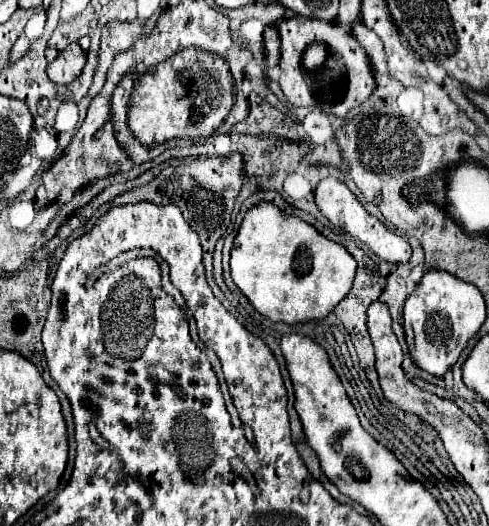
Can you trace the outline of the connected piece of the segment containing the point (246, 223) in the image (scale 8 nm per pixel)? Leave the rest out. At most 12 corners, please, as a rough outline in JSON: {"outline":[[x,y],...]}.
{"outline":[[267,202],[245,214],[231,276],[261,316],[325,320],[353,256]]}

